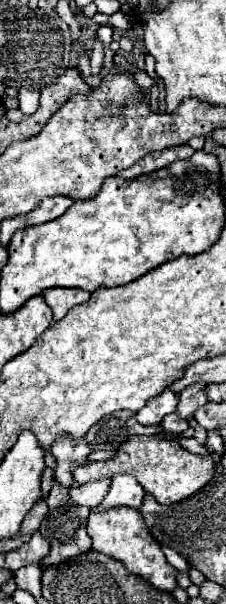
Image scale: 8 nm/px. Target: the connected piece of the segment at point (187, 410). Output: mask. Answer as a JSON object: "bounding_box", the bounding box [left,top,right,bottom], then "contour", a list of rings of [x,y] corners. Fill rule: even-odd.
{"bounding_box":[176,384,208,420],"contour":[[[192,384],[192,386],[186,386],[184,392],[180,392],[180,402],[176,406],[176,412],[180,418],[188,420],[190,416],[194,416],[194,412],[204,406],[208,402],[208,398],[204,398],[204,386],[206,384]]]}

